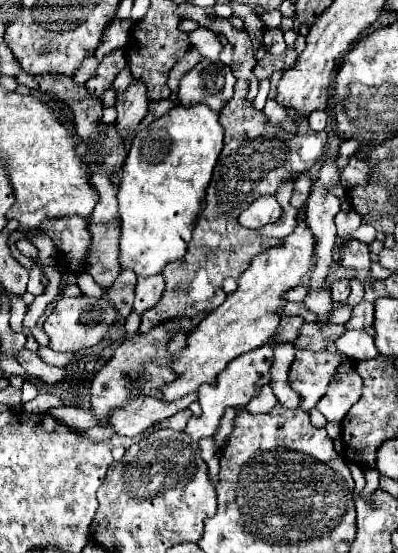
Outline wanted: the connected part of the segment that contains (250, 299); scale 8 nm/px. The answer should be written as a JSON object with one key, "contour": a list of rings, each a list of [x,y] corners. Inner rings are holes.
{"contour":[[[305,209],[297,215],[297,227],[291,235],[283,239],[281,245],[269,247],[269,251],[263,251],[261,255],[253,257],[247,271],[239,277],[239,287],[235,293],[227,295],[225,303],[211,311],[199,327],[195,327],[187,337],[187,349],[183,353],[175,355],[173,369],[179,373],[179,379],[165,385],[163,399],[173,401],[187,393],[197,391],[201,383],[213,383],[215,377],[227,367],[229,361],[235,357],[257,349],[259,345],[265,345],[273,333],[277,331],[277,325],[281,321],[279,309],[287,303],[285,293],[301,283],[301,279],[313,269],[315,265],[315,237],[305,223]]]}

